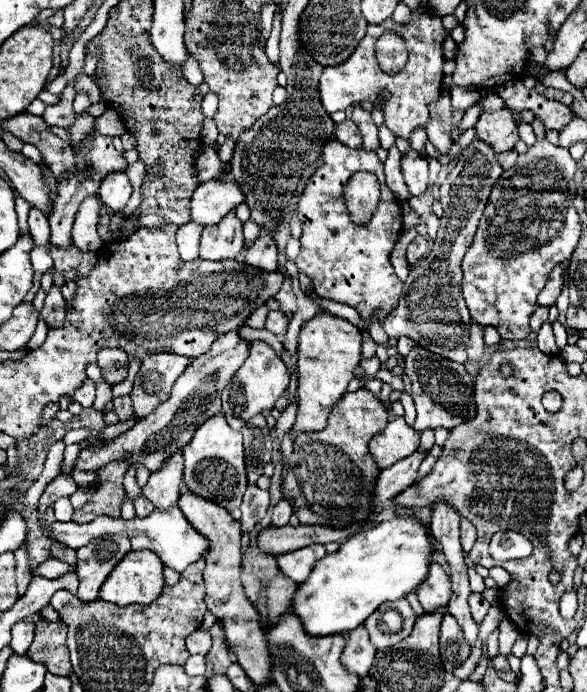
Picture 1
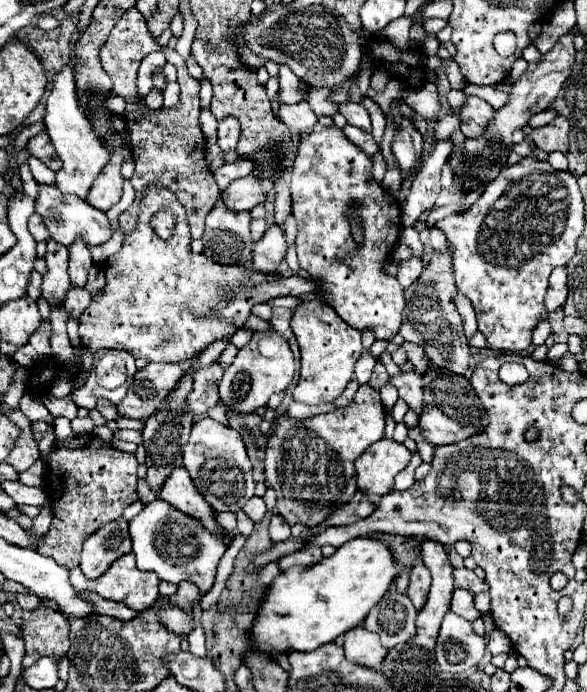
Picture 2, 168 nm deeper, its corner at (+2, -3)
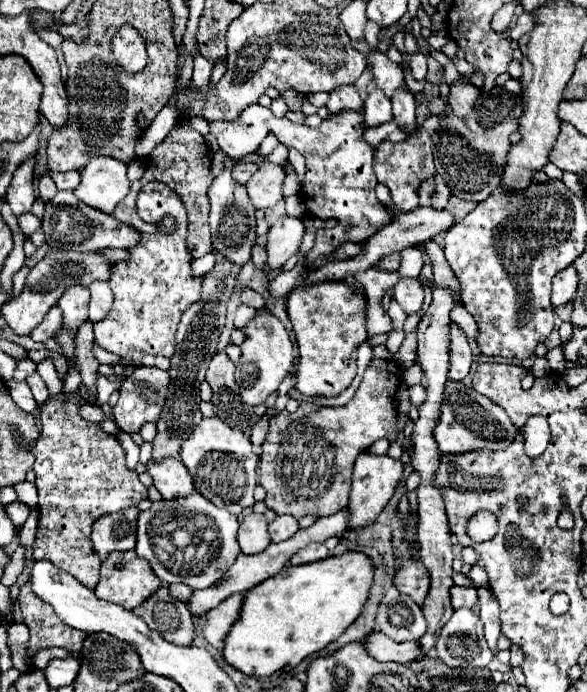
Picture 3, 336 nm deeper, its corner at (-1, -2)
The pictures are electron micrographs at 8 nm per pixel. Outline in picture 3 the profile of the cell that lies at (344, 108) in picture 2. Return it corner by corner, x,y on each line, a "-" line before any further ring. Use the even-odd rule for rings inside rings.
340,86
340,90
330,92
330,100
326,106
330,114
336,114
342,110
362,110
364,102
354,86

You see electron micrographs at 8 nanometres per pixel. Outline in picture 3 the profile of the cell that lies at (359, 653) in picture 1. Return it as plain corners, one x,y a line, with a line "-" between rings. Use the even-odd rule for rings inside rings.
372,632
366,636
366,650
372,658
380,660
380,662
398,662
398,664
408,664
412,660
424,658
422,650
420,650
420,642
412,640
412,642
396,642
392,638
388,638
382,632

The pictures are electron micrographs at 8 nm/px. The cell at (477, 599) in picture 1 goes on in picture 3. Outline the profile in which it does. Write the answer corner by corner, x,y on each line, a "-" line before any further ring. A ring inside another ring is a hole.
452,586
450,588
450,598
452,598
454,608
462,608
462,606
474,608
476,602
478,602
474,586

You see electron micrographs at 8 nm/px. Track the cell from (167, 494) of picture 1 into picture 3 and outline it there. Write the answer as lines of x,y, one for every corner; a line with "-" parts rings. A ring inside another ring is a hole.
218,258
214,268
204,278
200,302
194,302
180,320
178,332
176,332
176,354
170,358
170,386
168,386
168,398
162,410
162,418
158,420
158,434
152,442
154,460
162,460
166,456
178,456
180,444
188,438
188,434
194,430
194,426
202,420
202,414
198,410
200,404
200,382
206,376
208,358
216,354
216,344
220,338
220,332
224,328
226,320
226,306
230,300
230,294
234,290
234,282
240,268
234,262
228,262
228,258

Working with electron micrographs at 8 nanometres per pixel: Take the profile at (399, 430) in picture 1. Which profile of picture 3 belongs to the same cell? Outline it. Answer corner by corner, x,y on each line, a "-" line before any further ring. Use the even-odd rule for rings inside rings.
360,454
354,464
354,476
352,476
352,490
350,490
350,502
348,502
348,528
350,530
362,530
374,524
378,514
384,510
384,506
394,496
394,490
402,478
404,466
400,460
394,460
390,456
374,456
374,454

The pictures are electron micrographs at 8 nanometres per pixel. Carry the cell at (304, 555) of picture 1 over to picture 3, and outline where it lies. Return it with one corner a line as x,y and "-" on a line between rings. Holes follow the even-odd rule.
308,544
306,548
298,550
290,558
290,564
300,566
300,564
310,564
310,562
316,562
316,560
324,560
324,558
328,558
328,550
326,550
324,544

